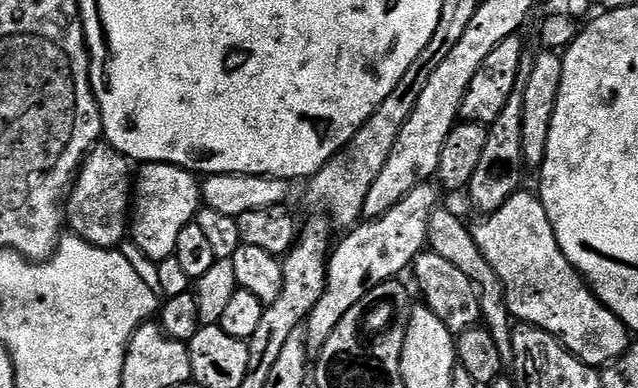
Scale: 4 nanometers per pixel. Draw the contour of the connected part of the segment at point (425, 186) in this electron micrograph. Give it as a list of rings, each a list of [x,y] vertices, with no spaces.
[[[426,182],[410,189],[410,193],[406,193],[406,197],[402,197],[402,201],[398,201],[390,213],[361,222],[345,234],[348,236],[341,243],[339,240],[331,248],[326,289],[322,297],[318,297],[318,305],[314,305],[306,320],[309,356],[320,354],[326,341],[330,341],[330,333],[338,329],[338,321],[342,321],[342,317],[350,313],[350,309],[354,309],[354,305],[362,301],[370,289],[395,280],[407,267],[409,270],[415,264],[417,255],[425,250],[432,216],[437,210],[436,202],[441,195],[432,186],[431,182]]]

